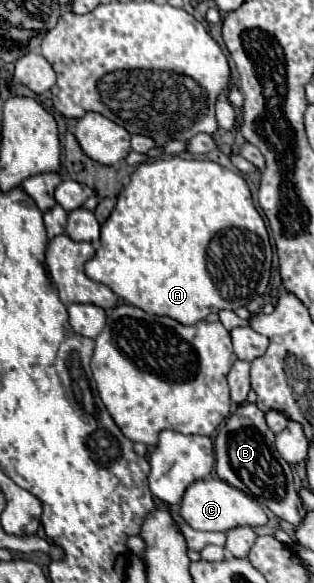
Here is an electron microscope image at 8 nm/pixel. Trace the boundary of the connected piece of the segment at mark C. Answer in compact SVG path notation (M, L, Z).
M205 479L195 481L187 487L181 501L181 517L197 531L229 531L239 525L247 527L263 527L267 525L267 515L259 507L257 501L247 497L243 491L227 485L221 479Z

